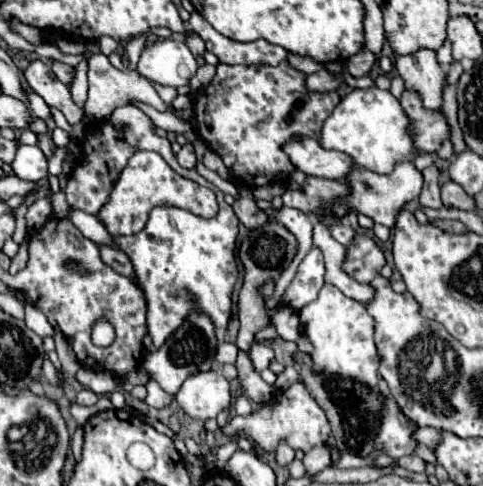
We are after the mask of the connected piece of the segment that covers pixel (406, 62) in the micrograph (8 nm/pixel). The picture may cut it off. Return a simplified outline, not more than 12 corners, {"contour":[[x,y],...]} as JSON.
{"contour":[[435,52],[397,54],[395,68],[425,108],[441,108],[445,72]]}

